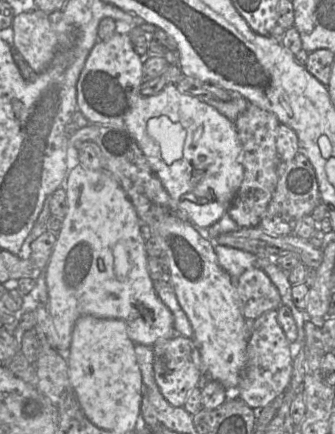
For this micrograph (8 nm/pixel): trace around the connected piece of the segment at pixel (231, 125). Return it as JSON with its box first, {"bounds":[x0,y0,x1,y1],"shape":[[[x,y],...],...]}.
{"bounds":[77,33,244,229],"shape":[[[115,33],[108,40],[97,40],[89,53],[85,65],[81,71],[77,83],[78,109],[84,114],[89,123],[106,124],[125,128],[136,140],[138,146],[145,155],[154,173],[162,182],[163,186],[177,203],[179,208],[196,228],[207,229],[217,223],[228,211],[228,208],[238,192],[244,177],[244,167],[242,164],[242,149],[235,123],[220,113],[215,107],[207,104],[195,96],[185,94],[176,85],[167,85],[160,93],[153,96],[143,96],[140,93],[140,86],[144,81],[143,58],[136,53],[131,43],[128,33]]]}

